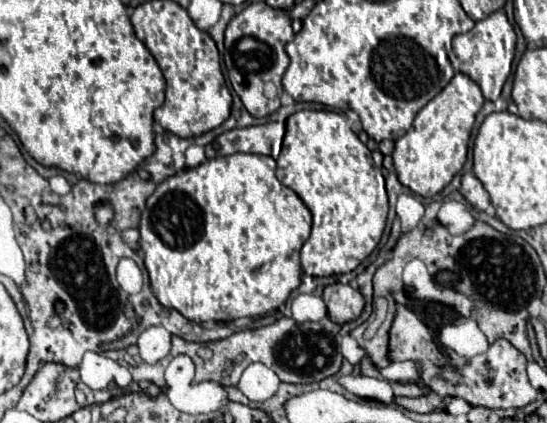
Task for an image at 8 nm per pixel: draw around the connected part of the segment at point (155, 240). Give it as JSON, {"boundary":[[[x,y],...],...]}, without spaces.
{"boundary":[[[233,153],[233,155],[227,155],[227,157],[207,159],[205,163],[201,163],[195,169],[183,169],[177,175],[173,175],[173,177],[165,179],[163,183],[157,185],[153,195],[149,195],[149,199],[147,199],[147,207],[141,213],[139,247],[141,247],[143,255],[145,255],[145,265],[147,265],[147,271],[149,271],[151,289],[153,289],[155,297],[159,299],[159,303],[163,307],[177,309],[183,317],[187,317],[191,321],[197,321],[197,323],[229,321],[229,319],[239,319],[239,317],[261,317],[267,311],[279,309],[287,301],[291,291],[301,285],[299,251],[301,251],[303,243],[307,241],[307,237],[311,233],[311,213],[305,207],[305,203],[297,197],[297,193],[293,193],[289,187],[285,187],[275,177],[275,169],[277,169],[277,163],[275,163],[273,157],[249,155],[249,153]]]}

